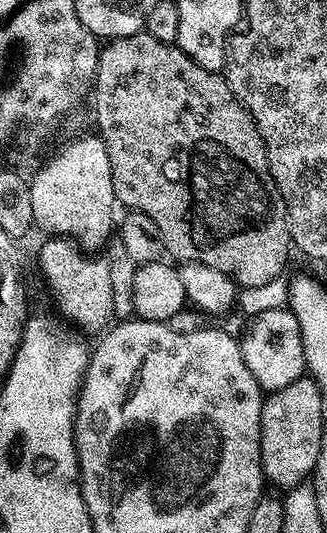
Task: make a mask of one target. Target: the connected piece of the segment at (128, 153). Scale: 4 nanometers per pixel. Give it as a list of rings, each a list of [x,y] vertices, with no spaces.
[[[146,31],[134,33],[128,37],[116,37],[108,40],[99,50],[99,62],[95,72],[93,98],[95,97],[95,125],[97,136],[105,143],[105,151],[109,151],[109,163],[113,175],[113,191],[116,202],[124,205],[124,210],[141,215],[149,215],[153,223],[157,223],[157,231],[161,231],[163,247],[168,258],[179,263],[200,261],[209,267],[217,267],[225,275],[235,280],[236,286],[242,288],[264,286],[273,279],[284,276],[283,268],[287,265],[287,256],[293,253],[291,232],[287,222],[287,205],[277,191],[277,183],[271,174],[269,159],[265,151],[265,143],[255,126],[251,113],[227,86],[227,78],[222,72],[214,73],[201,67],[189,55],[185,55],[178,44],[166,45],[161,39],[153,39]]]

